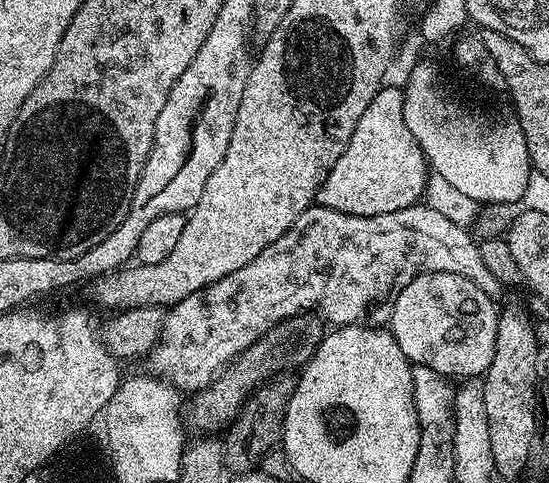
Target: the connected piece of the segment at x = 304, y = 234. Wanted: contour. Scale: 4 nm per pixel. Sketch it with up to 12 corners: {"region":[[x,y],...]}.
{"region":[[320,205],[168,308],[148,374],[203,391],[302,313],[384,324],[416,275],[503,284],[426,205]]}

